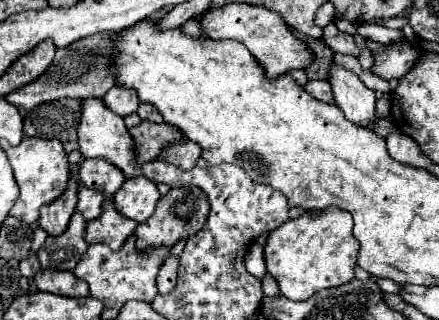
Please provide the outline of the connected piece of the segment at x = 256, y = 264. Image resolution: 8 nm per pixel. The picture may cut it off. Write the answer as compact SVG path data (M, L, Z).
M252 244L244 256L244 266L250 274L256 274L256 278L264 278L266 274L266 264L264 264L264 256L262 256L262 246L260 244Z

